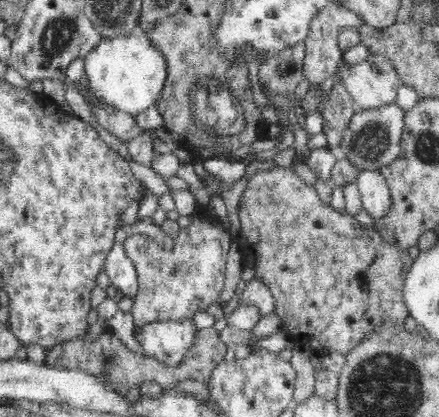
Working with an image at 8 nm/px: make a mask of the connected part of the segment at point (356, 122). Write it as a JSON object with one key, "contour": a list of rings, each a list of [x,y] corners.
{"contour":[[[397,104],[380,106],[372,109],[357,109],[352,113],[346,129],[342,129],[340,145],[335,152],[340,156],[350,159],[350,149],[386,149],[386,151],[360,151],[368,161],[378,161],[378,170],[383,172],[400,154],[400,135],[404,127],[404,110]]]}

